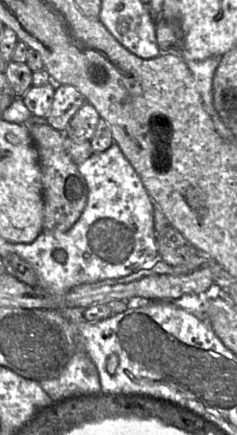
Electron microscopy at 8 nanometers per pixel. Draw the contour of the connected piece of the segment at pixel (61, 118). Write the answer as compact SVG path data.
M71 85L58 86L46 117L47 123L55 130L64 133L70 120L84 103L86 101L83 95L75 87Z

